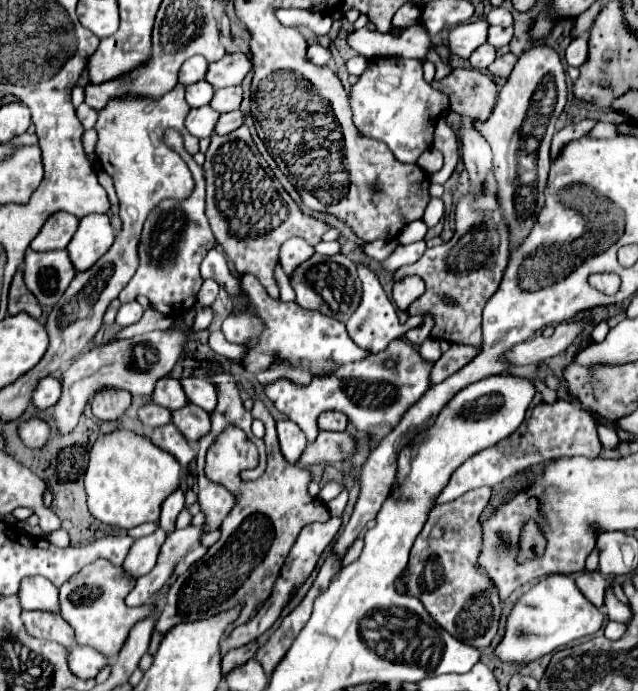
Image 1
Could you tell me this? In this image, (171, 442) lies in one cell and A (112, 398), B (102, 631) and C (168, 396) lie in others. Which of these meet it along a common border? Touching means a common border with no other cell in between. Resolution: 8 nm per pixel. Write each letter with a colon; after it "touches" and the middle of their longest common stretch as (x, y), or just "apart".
A: apart
B: apart
C: apart

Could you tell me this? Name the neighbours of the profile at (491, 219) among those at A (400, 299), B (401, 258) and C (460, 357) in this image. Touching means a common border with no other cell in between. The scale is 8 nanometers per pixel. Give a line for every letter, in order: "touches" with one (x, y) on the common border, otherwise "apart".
A: touches (421, 295)
B: touches (421, 255)
C: touches (466, 343)

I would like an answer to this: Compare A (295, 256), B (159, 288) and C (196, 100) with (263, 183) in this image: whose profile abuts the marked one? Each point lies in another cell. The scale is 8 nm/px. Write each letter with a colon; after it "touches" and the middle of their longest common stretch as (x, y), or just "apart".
A: touches (293, 237)
B: touches (211, 230)
C: apart

